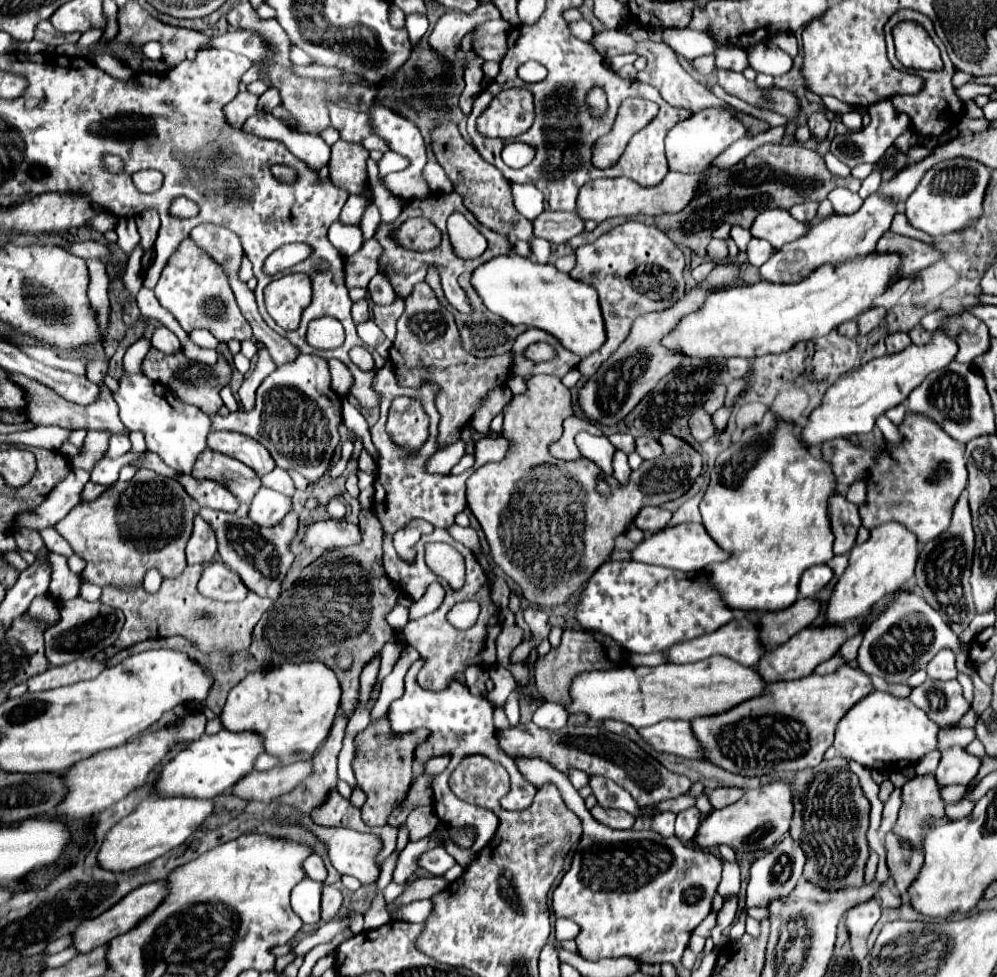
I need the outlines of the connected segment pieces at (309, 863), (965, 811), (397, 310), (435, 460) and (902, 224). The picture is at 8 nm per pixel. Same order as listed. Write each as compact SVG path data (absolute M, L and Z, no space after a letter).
M313 855L305 861L305 871L307 871L307 877L323 883L325 877L327 877L327 867L325 867L325 859L321 855Z
M957 801L957 803L953 803L953 805L947 805L945 807L945 817L949 819L949 821L955 821L955 819L963 819L963 817L967 817L969 813L971 813L971 809L973 809L973 801Z
M395 295L391 305L373 305L373 321L379 325L385 337L390 341L395 340L395 323L403 313L403 299Z
M457 439L453 445L447 445L445 449L439 449L427 463L427 471L433 471L433 473L449 473L457 463L459 459L463 457L465 453L465 441L463 439Z
M899 209L899 211L895 213L895 219L893 219L893 223L891 223L891 231L893 231L893 233L899 233L899 235L909 235L909 237L913 237L913 239L921 239L921 241L927 241L927 243L933 241L933 237L929 237L927 233L923 233L923 231L919 231L919 229L915 229L915 227L909 225L909 221L907 221L903 209Z

